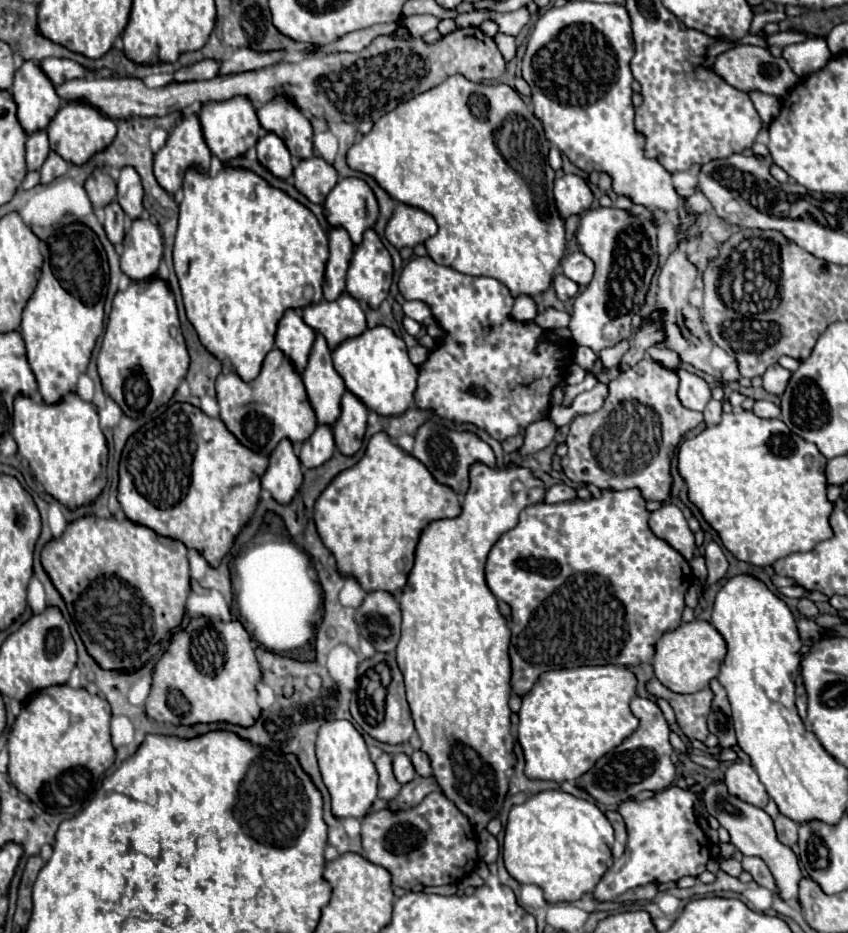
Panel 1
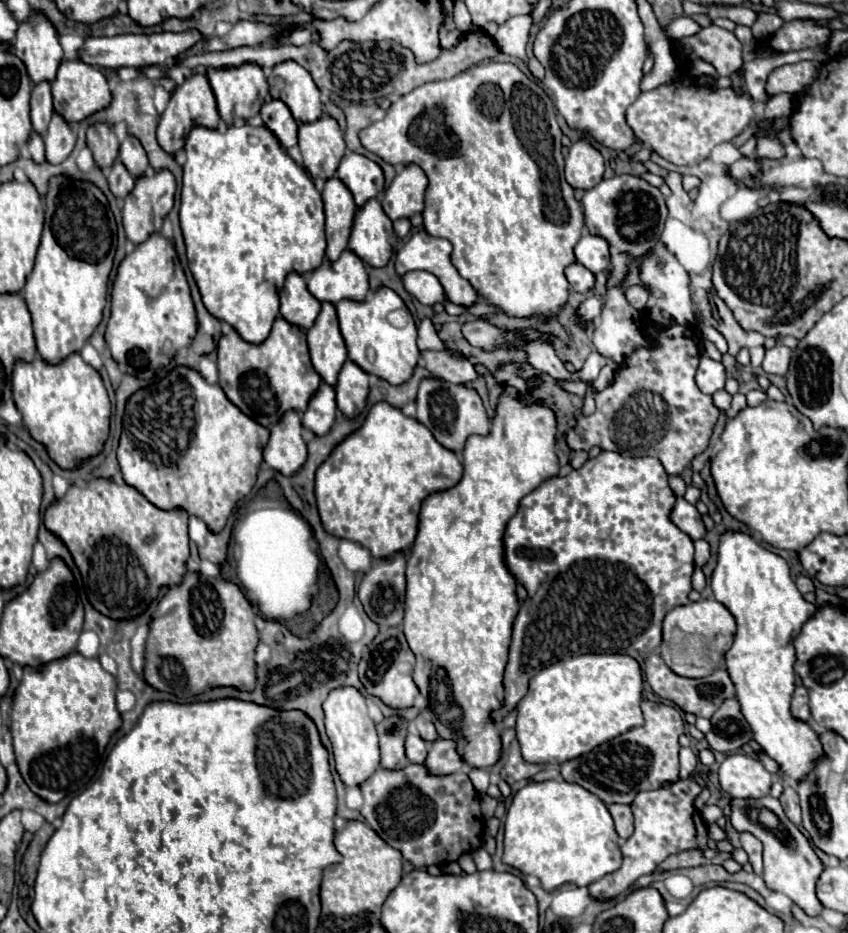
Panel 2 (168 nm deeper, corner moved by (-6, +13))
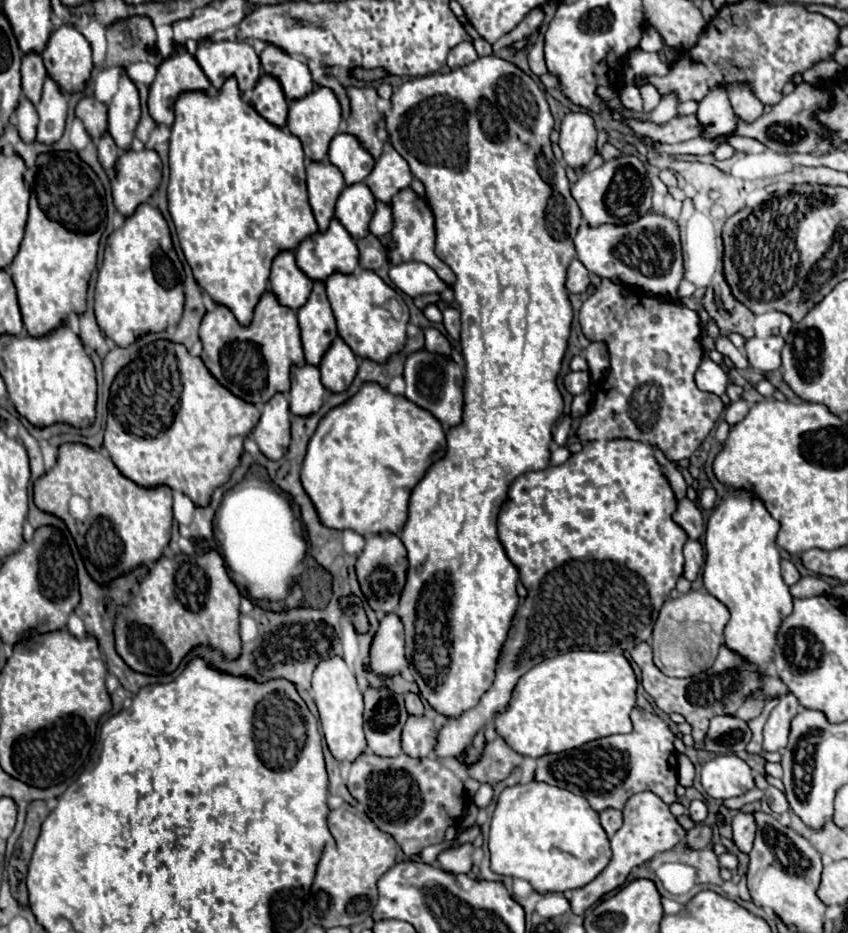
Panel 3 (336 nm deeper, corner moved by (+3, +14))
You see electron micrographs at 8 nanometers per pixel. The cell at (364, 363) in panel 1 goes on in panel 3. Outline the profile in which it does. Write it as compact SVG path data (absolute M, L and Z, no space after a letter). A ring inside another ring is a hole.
M357 270L353 274L333 272L327 280L327 296L337 320L339 336L361 358L385 362L393 352L405 346L409 311L399 292L387 286L373 270Z

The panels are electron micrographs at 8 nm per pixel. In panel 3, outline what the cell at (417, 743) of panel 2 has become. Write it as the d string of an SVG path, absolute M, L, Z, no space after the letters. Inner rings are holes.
M409 716L403 728L403 752L413 758L431 756L437 744L437 728L427 716Z

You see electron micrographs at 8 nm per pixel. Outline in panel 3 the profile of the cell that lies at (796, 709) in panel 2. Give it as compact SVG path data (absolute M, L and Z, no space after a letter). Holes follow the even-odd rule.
M793 694L779 700L779 704L769 714L765 726L763 726L763 750L765 752L777 752L787 746L789 736L789 724L791 718L797 714L799 702Z

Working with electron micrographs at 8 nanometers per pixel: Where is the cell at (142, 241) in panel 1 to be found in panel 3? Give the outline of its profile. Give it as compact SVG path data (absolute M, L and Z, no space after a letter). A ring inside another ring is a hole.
M125 150L115 162L115 178L111 180L113 200L121 214L129 216L135 208L149 200L161 182L161 158L155 150Z

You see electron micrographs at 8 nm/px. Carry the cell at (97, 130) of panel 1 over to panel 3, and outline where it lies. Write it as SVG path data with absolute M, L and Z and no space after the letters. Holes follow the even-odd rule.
M61 24L47 40L41 52L49 76L61 86L61 90L83 90L91 70L91 46L85 36L73 24Z

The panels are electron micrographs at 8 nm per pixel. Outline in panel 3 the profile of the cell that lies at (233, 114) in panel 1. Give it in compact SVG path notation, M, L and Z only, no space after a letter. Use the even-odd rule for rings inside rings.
M209 40L209 46L199 44L195 58L215 88L221 88L229 76L237 76L239 88L245 92L261 76L257 52L243 40Z

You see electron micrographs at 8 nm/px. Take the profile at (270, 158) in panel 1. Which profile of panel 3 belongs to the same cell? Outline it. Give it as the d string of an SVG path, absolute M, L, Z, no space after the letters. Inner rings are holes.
M261 74L259 84L255 84L255 88L253 88L251 102L257 108L257 112L261 116L265 116L271 124L285 126L289 104L283 94L283 88L281 88L279 80L275 80L275 76Z

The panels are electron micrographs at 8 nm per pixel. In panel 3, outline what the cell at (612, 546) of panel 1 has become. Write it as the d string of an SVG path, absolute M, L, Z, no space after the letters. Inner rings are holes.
M635 440L587 442L583 450L571 454L565 464L549 466L539 472L525 472L511 484L509 498L497 518L497 528L509 560L519 568L527 598L513 618L493 686L475 708L453 718L439 730L439 744L435 748L439 758L459 756L473 736L487 726L489 718L507 710L517 680L543 658L553 658L571 650L629 652L639 642L651 638L659 608L683 574L681 550L689 536L675 524L675 508L677 498L653 456L653 448Z

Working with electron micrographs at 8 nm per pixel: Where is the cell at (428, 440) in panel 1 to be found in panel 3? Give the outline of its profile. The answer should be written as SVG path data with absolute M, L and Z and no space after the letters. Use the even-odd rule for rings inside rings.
M425 348L407 356L405 364L405 398L415 402L417 406L429 410L437 420L447 426L457 426L461 422L463 412L463 370L451 358L439 356L435 352L427 352Z

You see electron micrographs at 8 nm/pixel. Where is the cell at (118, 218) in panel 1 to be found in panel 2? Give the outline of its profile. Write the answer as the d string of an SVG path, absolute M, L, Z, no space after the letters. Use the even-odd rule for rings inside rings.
M116 161L110 169L104 171L106 179L108 179L108 185L110 185L110 191L118 197L118 199L124 199L128 193L132 193L132 185L136 183L134 177L126 171L126 167Z

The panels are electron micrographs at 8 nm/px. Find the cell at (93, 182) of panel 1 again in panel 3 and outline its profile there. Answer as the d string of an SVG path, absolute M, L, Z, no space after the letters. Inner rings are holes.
M83 96L75 108L75 116L83 120L85 130L93 140L99 140L107 130L107 106L95 96Z

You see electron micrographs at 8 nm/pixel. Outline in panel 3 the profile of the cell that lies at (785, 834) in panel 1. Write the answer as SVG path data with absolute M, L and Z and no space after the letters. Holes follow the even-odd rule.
M769 786L769 788L765 790L765 800L767 800L767 804L769 804L769 808L771 808L773 812L787 812L787 810L789 810L789 804L787 804L785 794L779 792L779 790L773 788L773 786Z

